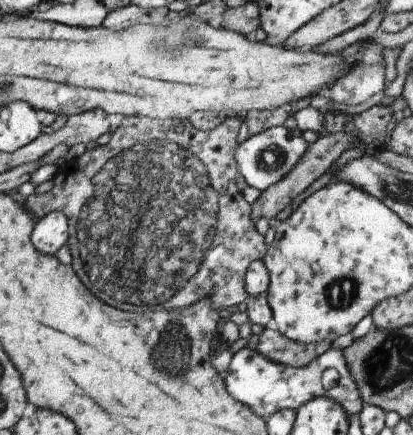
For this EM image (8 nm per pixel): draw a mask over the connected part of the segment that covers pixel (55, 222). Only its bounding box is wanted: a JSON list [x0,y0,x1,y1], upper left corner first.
[31,211,69,253]

